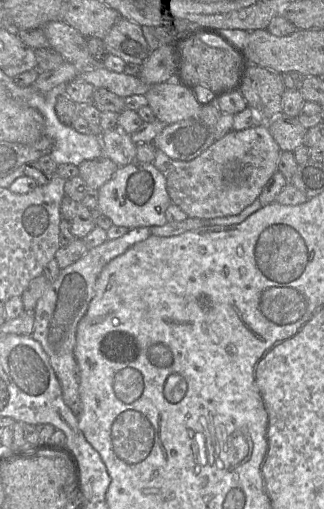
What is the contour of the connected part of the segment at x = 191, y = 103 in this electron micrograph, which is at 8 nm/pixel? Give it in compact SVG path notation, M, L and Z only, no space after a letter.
M174 81L153 85L144 96L156 120L166 125L195 117L202 107L187 89Z

